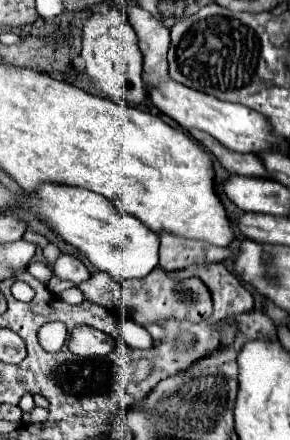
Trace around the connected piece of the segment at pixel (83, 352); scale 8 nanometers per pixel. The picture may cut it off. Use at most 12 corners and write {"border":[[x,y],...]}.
{"border":[[71,334],[69,350],[77,356],[111,352],[105,336]]}

